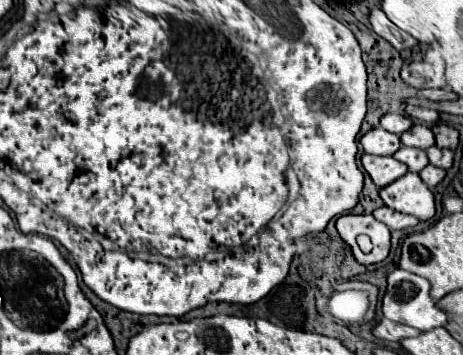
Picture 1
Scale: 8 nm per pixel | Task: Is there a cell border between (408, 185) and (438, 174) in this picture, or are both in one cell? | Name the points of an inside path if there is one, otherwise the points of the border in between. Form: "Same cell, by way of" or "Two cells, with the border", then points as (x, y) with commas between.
Two cells, with the border (418, 171), (418, 173), (420, 174), (420, 179), (422, 179), (422, 181), (424, 181), (424, 183), (432, 191)

